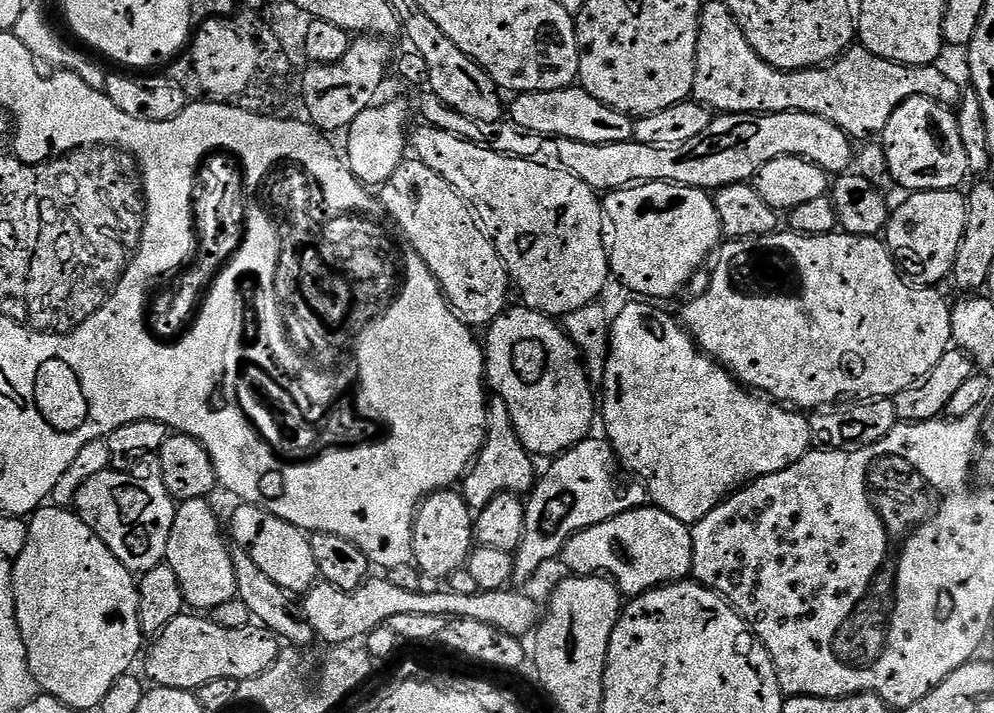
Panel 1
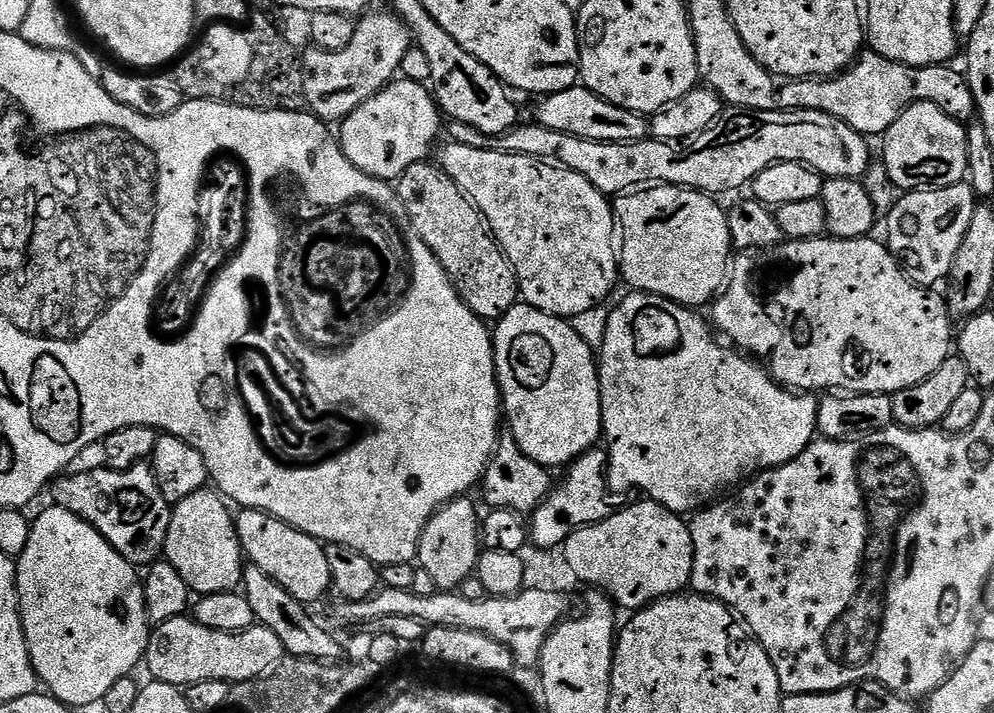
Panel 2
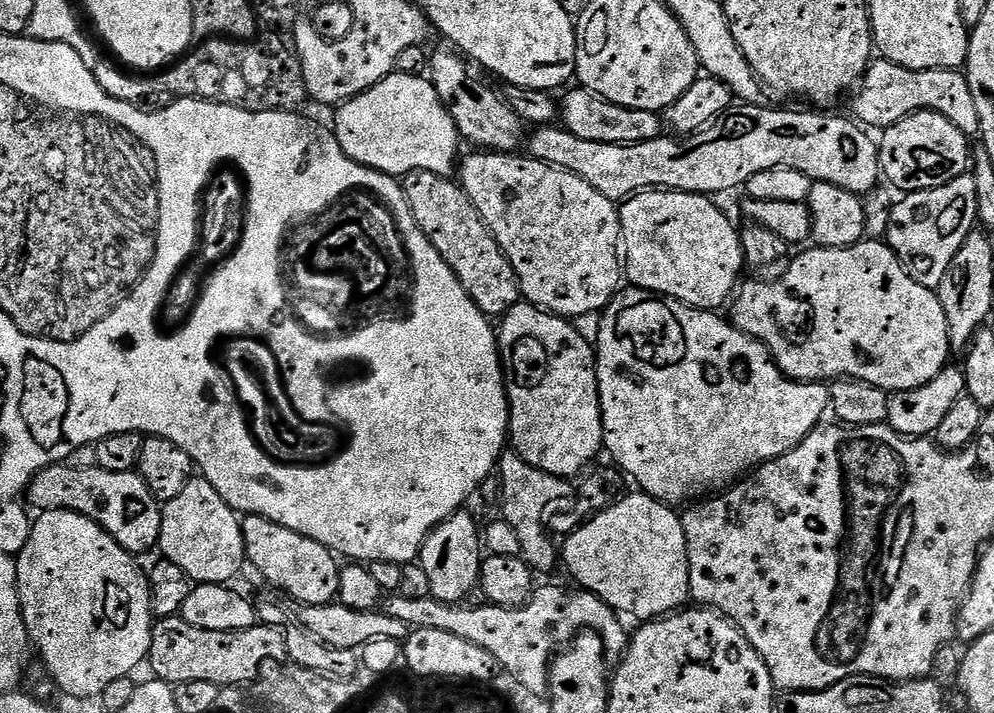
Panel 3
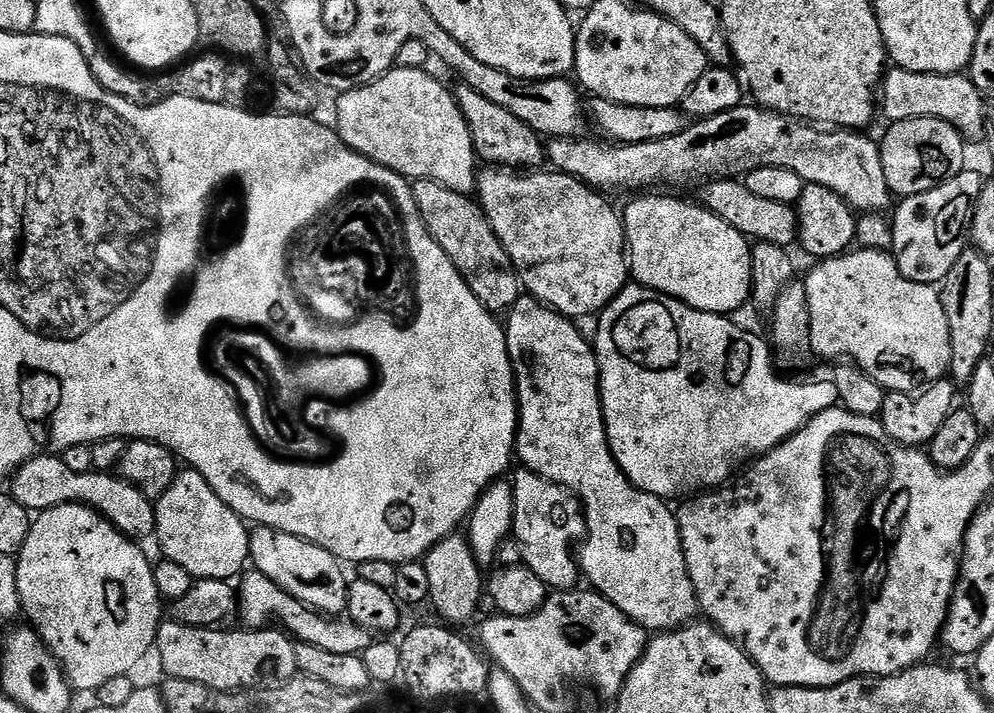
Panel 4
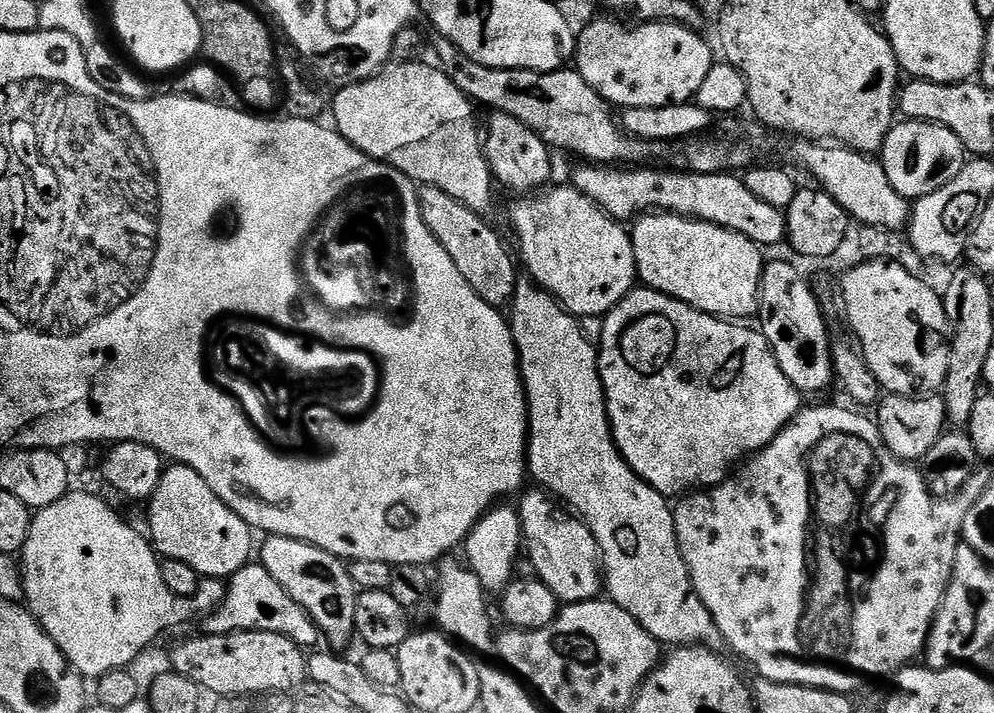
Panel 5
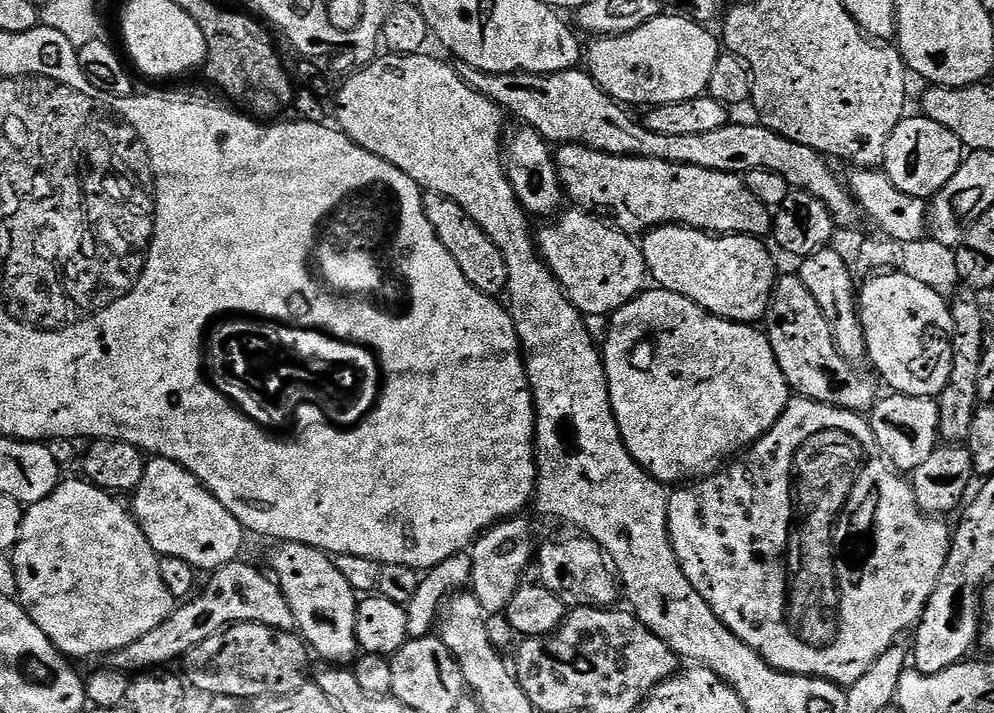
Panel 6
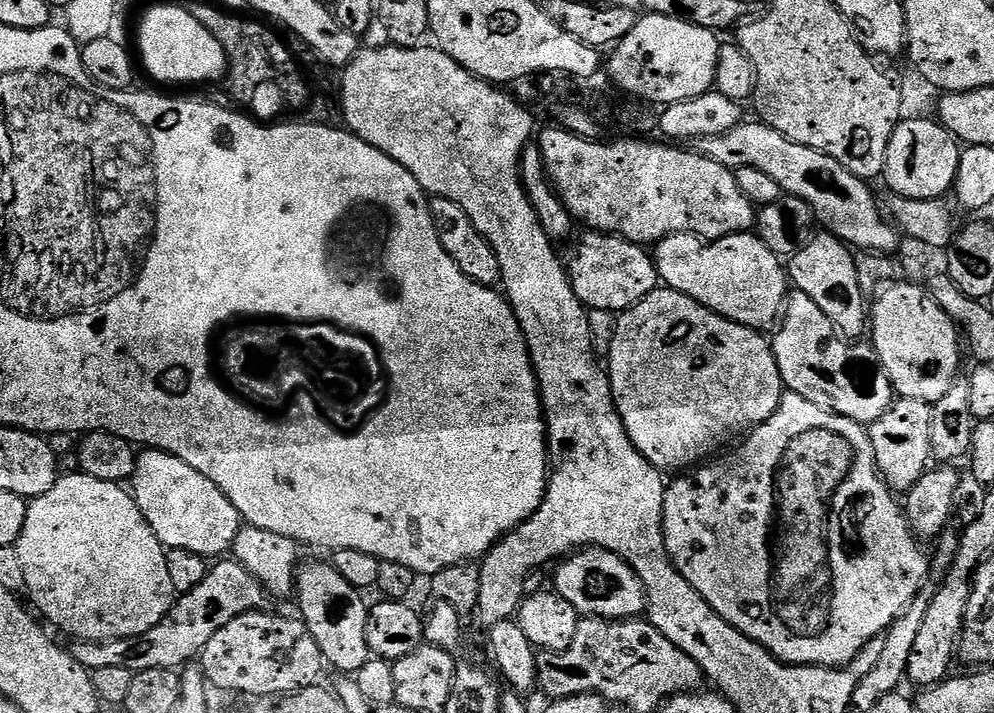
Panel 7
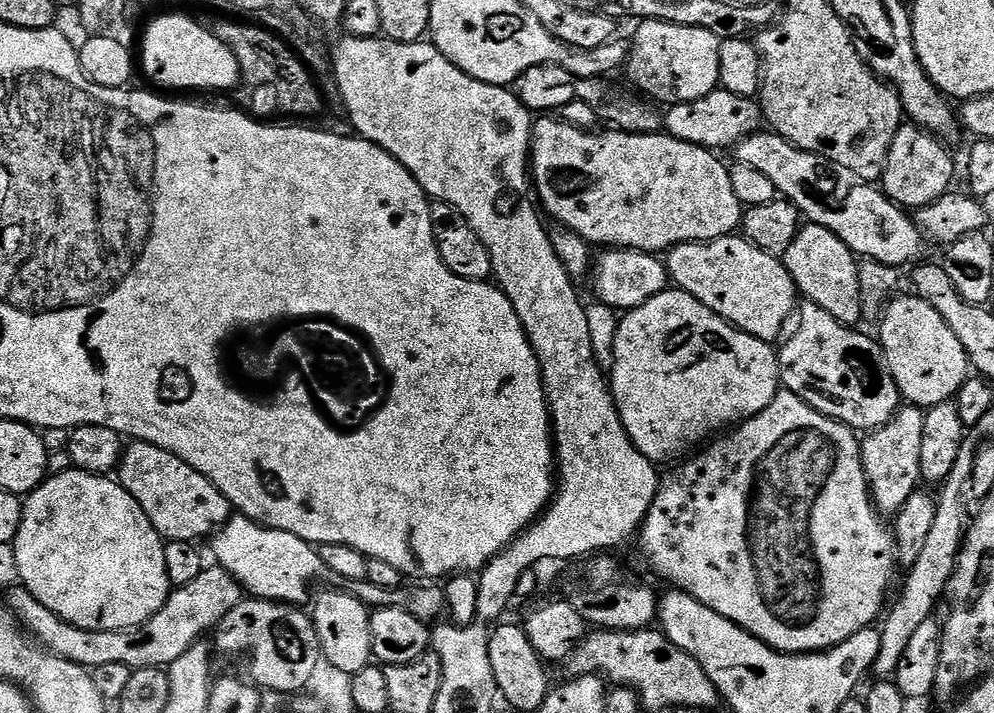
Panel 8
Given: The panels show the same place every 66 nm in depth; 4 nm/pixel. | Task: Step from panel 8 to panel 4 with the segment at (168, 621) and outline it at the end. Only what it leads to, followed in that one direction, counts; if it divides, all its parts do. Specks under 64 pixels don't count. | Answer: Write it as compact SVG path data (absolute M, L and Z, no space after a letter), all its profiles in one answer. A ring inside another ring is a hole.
M255 570L243 573L238 584L238 617L245 629L264 630L269 626L279 626L293 641L318 646L318 650L327 650L330 654L361 655L373 644L373 633L358 626L347 618L329 618L312 608L306 607L298 598L294 598L282 586L270 582L266 574Z

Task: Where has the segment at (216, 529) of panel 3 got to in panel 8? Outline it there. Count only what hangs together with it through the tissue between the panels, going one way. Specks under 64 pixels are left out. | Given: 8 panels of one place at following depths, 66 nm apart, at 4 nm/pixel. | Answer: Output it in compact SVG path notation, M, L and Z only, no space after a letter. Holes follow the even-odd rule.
M133 440L124 449L118 465L118 479L129 494L146 510L146 518L158 530L158 534L164 537L165 541L170 540L190 540L200 542L200 539L211 537L217 528L228 523L228 517L233 515L234 509L229 504L228 499L210 483L194 466L182 462L174 454L162 450L158 446L148 444L144 440Z

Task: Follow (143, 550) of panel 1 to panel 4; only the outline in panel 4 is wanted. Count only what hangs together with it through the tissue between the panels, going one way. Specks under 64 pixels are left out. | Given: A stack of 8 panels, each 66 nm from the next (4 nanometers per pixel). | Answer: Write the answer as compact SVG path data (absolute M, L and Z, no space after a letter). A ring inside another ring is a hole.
M45 454L27 460L17 468L10 481L10 495L26 509L39 514L48 508L63 504L85 504L106 517L119 532L129 538L151 537L156 531L156 510L153 501L119 475L108 472L83 472L74 474L59 455Z

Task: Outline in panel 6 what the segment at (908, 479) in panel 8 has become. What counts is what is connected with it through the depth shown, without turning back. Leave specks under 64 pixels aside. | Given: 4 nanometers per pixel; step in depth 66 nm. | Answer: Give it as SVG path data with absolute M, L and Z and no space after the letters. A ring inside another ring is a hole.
M899 394L881 395L870 409L870 423L878 446L888 457L888 463L901 473L910 474L938 446L939 403L931 396L901 396Z

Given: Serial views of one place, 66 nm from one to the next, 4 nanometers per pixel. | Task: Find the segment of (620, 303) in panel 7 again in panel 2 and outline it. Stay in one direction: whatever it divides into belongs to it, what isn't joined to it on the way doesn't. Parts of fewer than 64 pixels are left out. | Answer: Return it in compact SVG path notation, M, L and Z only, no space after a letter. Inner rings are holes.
M448 142L448 145L444 149L442 148L439 149L439 152L441 151L440 160L438 159L439 167L443 168L445 174L464 191L464 195L471 200L472 205L484 217L488 231L496 239L496 243L500 245L508 261L512 263L512 268L516 271L516 283L523 303L534 306L539 312L565 318L583 314L586 310L601 307L605 303L604 299L611 294L616 280L618 284L618 248L614 243L614 237L618 232L618 221L614 215L614 208L610 203L609 197L605 196L603 192L599 192L590 182L586 182L586 178L582 178L582 174L572 172L569 168L563 166L557 166L552 162L545 162L543 159L534 156L519 156L518 154L501 152L495 147L475 148L474 146L462 146L455 142Z

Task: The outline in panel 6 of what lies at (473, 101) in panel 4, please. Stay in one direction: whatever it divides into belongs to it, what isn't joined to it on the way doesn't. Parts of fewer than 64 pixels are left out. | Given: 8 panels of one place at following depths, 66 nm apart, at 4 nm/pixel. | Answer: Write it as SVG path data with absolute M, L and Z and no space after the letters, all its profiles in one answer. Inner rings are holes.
M520 126L517 129L513 136L511 133L507 137L502 148L504 169L510 178L510 186L514 186L514 194L529 217L555 218L561 215L565 207L563 204L566 204L566 193L560 185L553 145L545 140L542 134L538 134L538 130L527 126Z

